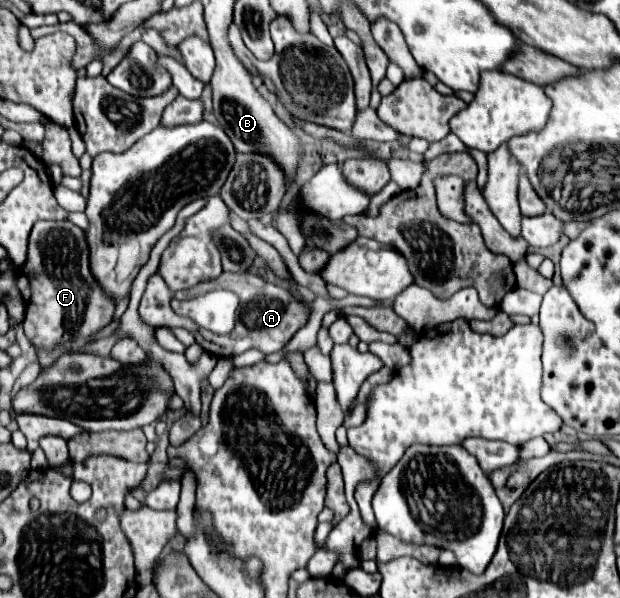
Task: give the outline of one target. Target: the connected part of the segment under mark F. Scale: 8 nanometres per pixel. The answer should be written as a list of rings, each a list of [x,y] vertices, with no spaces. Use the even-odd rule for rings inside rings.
[[[40,220],[34,224],[28,238],[28,256],[18,268],[16,286],[26,302],[24,332],[28,340],[36,344],[42,366],[88,344],[90,336],[108,326],[114,314],[114,302],[100,290],[90,274],[84,232],[68,220]]]

